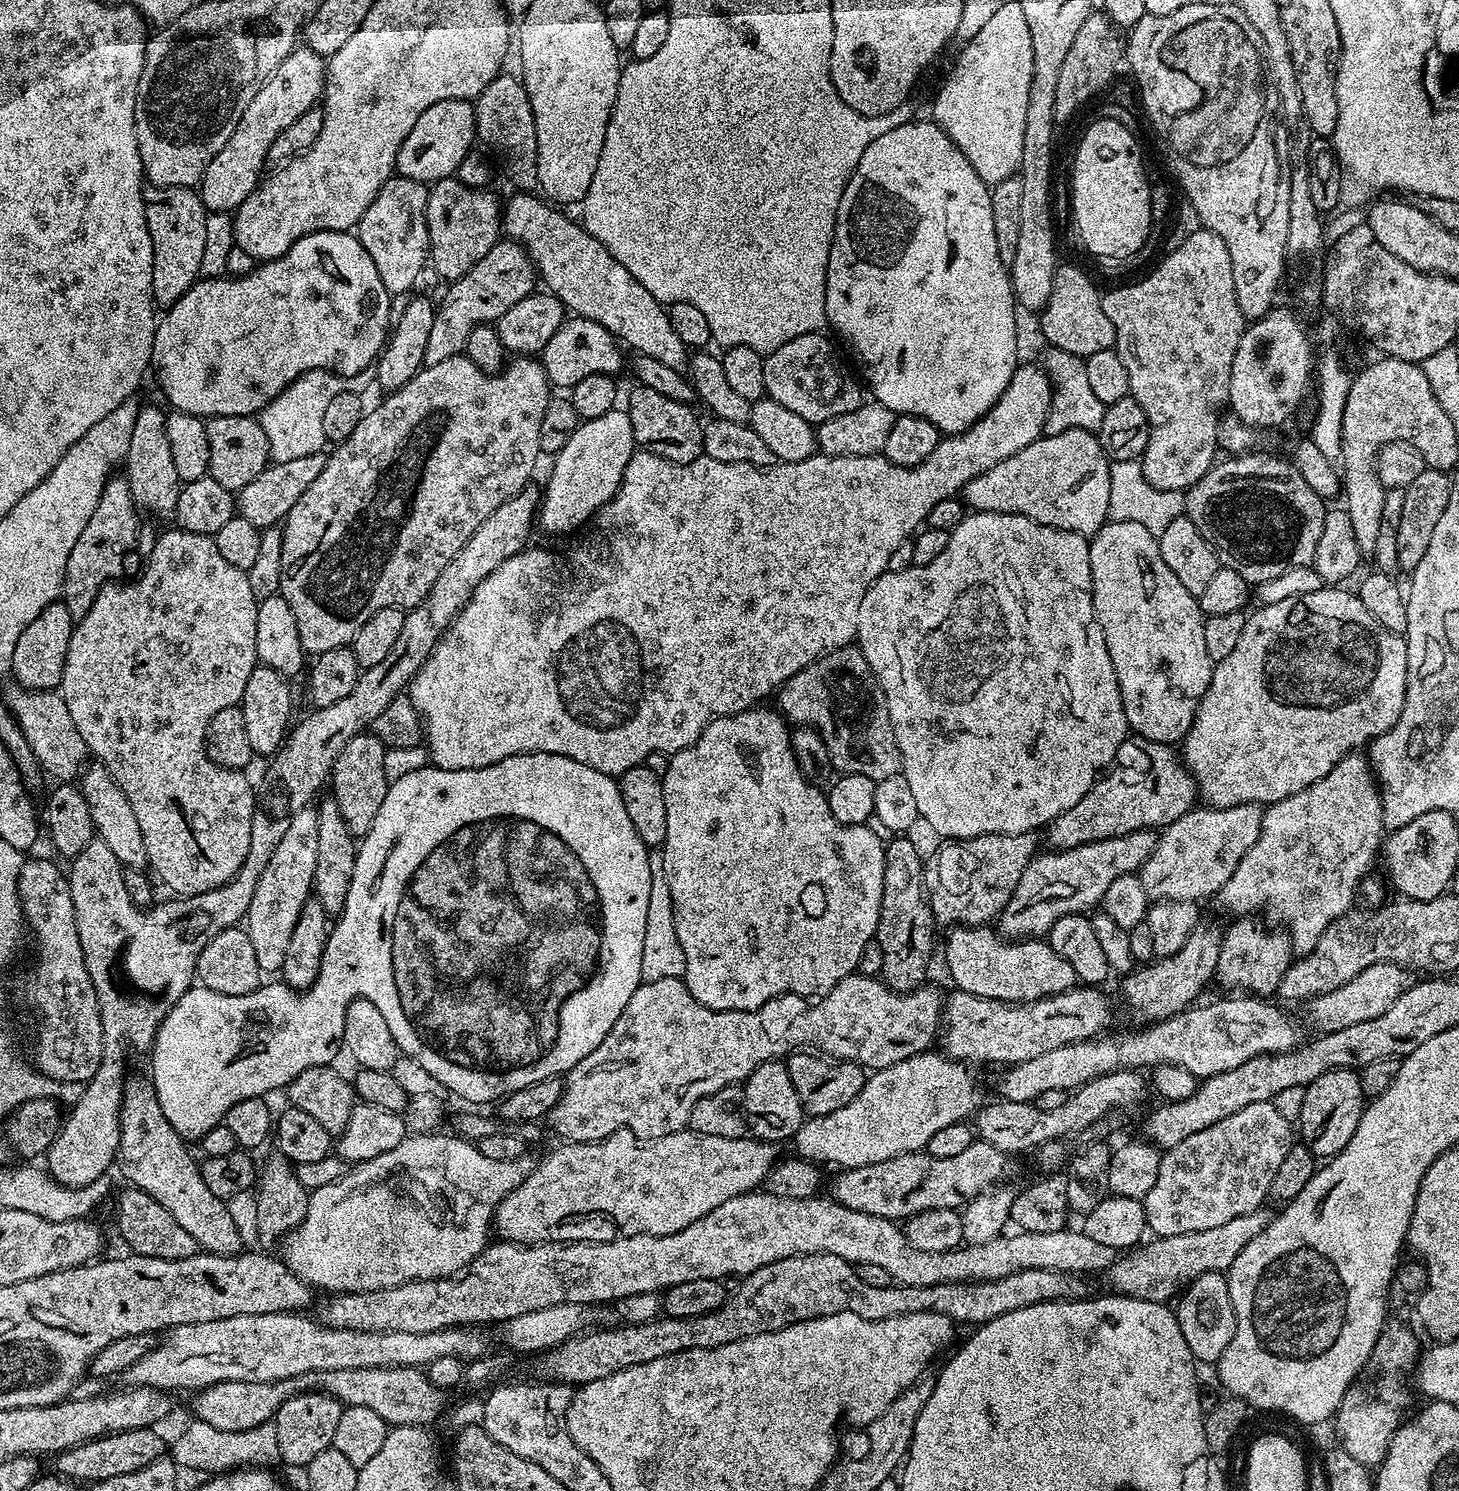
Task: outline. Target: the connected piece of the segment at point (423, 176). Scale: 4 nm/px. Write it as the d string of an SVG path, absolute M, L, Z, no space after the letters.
M443 100L434 102L430 110L414 122L414 130L406 134L396 155L396 172L399 175L431 185L457 175L457 168L470 153L472 140L477 139L476 109L471 100Z

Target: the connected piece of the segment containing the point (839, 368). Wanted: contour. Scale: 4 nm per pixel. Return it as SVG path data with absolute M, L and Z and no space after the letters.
M823 331L802 334L802 338L793 338L786 346L778 346L778 350L764 356L767 399L786 406L786 410L806 418L813 426L838 418L838 414L850 414L862 402L861 381L852 377L851 370L840 361L835 346L824 335Z

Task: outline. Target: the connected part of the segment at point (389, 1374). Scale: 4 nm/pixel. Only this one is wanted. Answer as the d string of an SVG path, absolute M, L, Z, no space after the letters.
M359 1368L358 1370L326 1370L325 1372L311 1372L294 1378L286 1378L271 1384L270 1382L238 1382L227 1380L211 1384L208 1388L201 1388L192 1400L192 1413L195 1419L210 1422L210 1426L218 1430L254 1430L254 1426L269 1423L275 1417L276 1411L292 1396L300 1392L324 1392L333 1396L339 1404L345 1406L366 1406L378 1414L378 1418L385 1420L390 1426L414 1427L416 1425L432 1426L436 1419L444 1412L445 1389L434 1386L430 1382L427 1371L419 1368Z

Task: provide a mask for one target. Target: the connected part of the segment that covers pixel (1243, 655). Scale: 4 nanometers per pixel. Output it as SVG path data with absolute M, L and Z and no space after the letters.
M1325 586L1314 590L1314 594L1302 594L1298 598L1285 598L1283 602L1274 602L1257 607L1256 613L1248 616L1246 626L1242 630L1242 635L1234 645L1232 651L1226 658L1215 661L1212 677L1210 678L1210 686L1206 690L1206 694L1200 699L1200 705L1196 711L1194 722L1190 726L1190 730L1184 736L1182 741L1182 759L1185 766L1188 767L1192 777L1196 780L1198 796L1201 801L1209 808L1229 808L1230 806L1238 806L1239 804L1258 804L1267 806L1269 804L1277 804L1286 798L1290 798L1294 794L1298 794L1298 790L1306 790L1306 786L1310 786L1314 782L1318 782L1318 778L1326 778L1326 774L1330 774L1330 770L1334 770L1334 766L1338 766L1338 762L1347 756L1348 753L1363 749L1374 738L1378 738L1382 734L1386 734L1386 730L1390 730L1398 722L1398 718L1402 714L1402 706L1406 702L1406 682L1408 681L1408 642L1401 633L1386 630L1386 626L1382 626L1372 617L1370 610L1366 610L1366 606L1362 606L1359 595L1355 591L1347 592L1344 586Z

